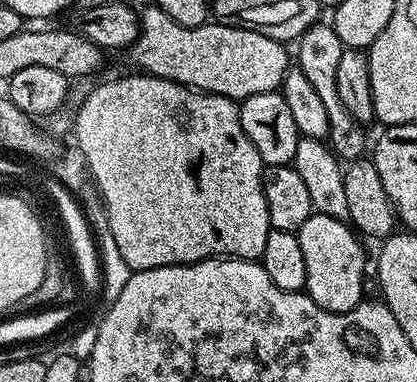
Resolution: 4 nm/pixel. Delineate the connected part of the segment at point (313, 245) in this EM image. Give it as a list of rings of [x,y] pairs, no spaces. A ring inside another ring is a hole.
[[[315,212],[300,226],[297,235],[301,242],[301,254],[305,257],[307,296],[326,312],[348,312],[356,308],[365,296],[363,271],[367,268],[367,256],[363,253],[364,241],[354,227],[346,220]]]

